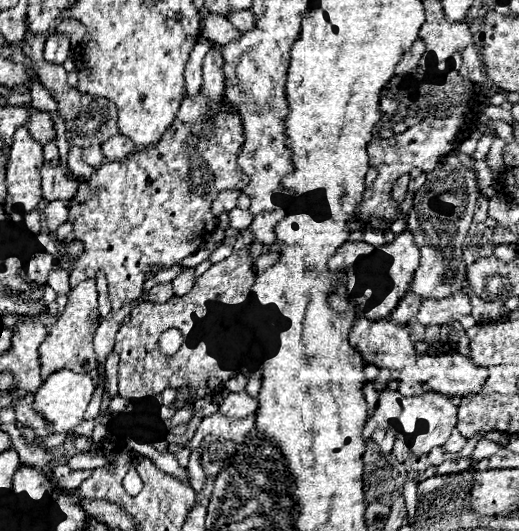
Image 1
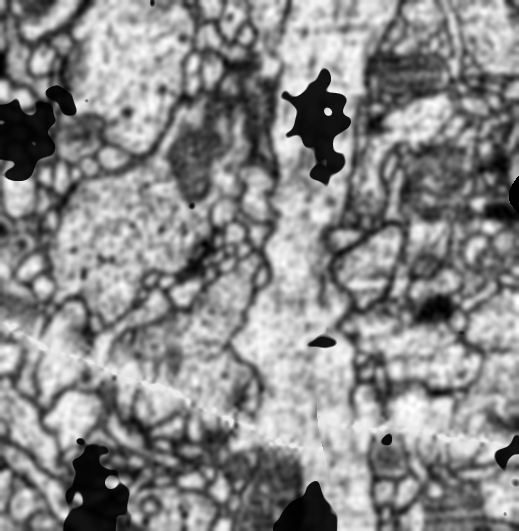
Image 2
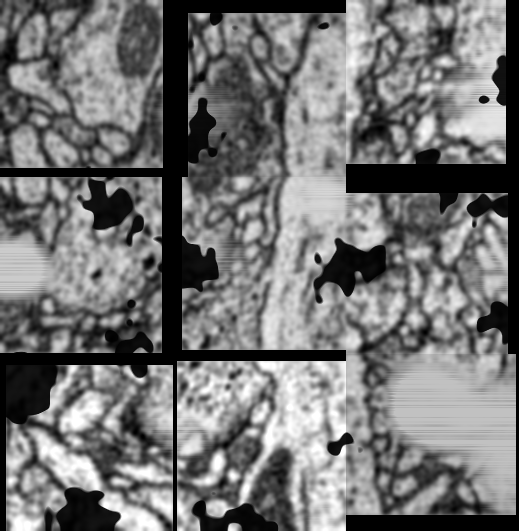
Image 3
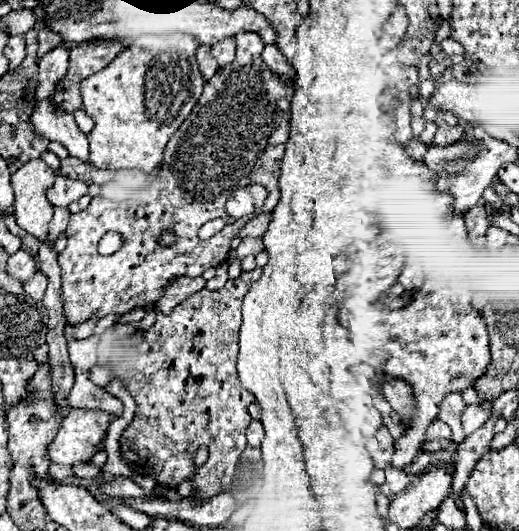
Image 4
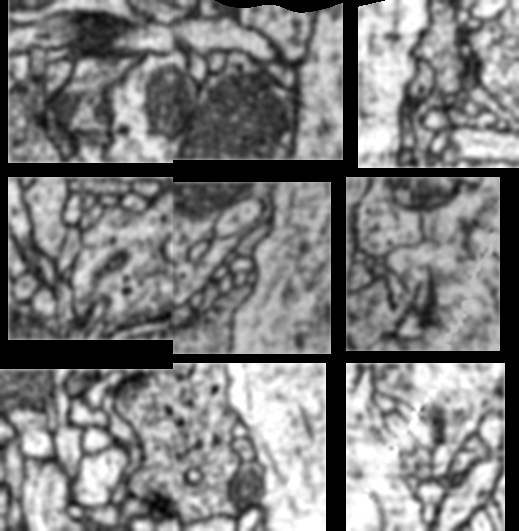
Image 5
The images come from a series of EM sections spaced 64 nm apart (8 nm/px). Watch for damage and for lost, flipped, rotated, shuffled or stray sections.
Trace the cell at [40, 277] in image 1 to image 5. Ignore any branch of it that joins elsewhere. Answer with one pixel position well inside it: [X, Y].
[27, 286]

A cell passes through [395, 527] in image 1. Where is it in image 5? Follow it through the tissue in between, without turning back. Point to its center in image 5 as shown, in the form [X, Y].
[470, 368]

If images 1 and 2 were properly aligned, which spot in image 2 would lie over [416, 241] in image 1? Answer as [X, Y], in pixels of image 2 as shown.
[404, 223]

